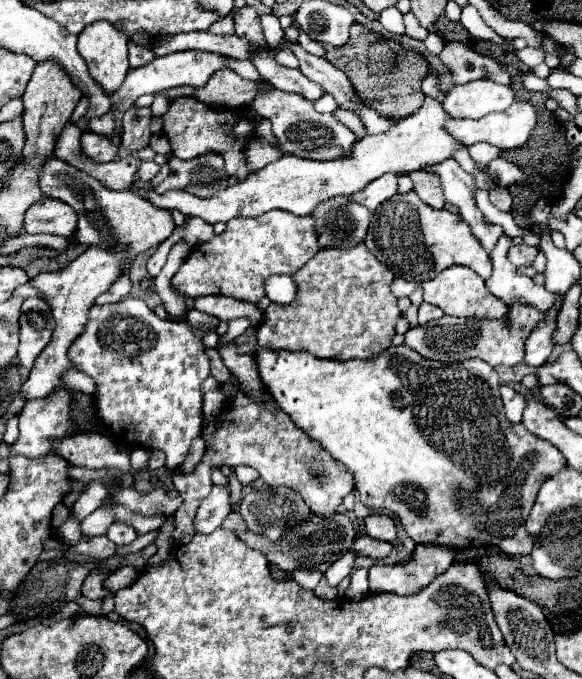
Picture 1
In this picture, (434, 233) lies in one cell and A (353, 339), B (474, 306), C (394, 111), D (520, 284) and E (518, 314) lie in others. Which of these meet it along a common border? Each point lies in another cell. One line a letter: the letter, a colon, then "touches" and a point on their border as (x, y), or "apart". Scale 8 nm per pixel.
A: touches (379, 259)
B: touches (455, 265)
C: apart
D: touches (491, 267)
E: apart

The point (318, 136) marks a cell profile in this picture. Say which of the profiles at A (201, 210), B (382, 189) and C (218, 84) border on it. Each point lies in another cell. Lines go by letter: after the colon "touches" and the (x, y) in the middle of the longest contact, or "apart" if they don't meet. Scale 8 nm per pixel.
A: touches (324, 160)
B: apart
C: touches (256, 95)

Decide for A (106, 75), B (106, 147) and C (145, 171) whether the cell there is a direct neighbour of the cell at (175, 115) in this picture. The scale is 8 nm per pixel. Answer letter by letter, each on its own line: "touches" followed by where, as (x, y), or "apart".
A: apart
B: apart
C: apart

